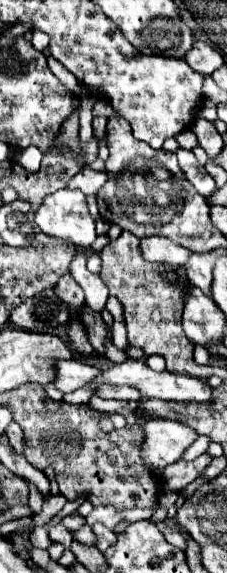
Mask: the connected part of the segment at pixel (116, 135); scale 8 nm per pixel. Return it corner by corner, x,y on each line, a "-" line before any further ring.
120,116
108,118
106,144
110,150
110,156
106,160
106,170
108,174
112,174
112,178
118,178
116,174
124,170
124,160
134,160
136,156
150,158
150,146
142,140
136,140
132,136
130,124

